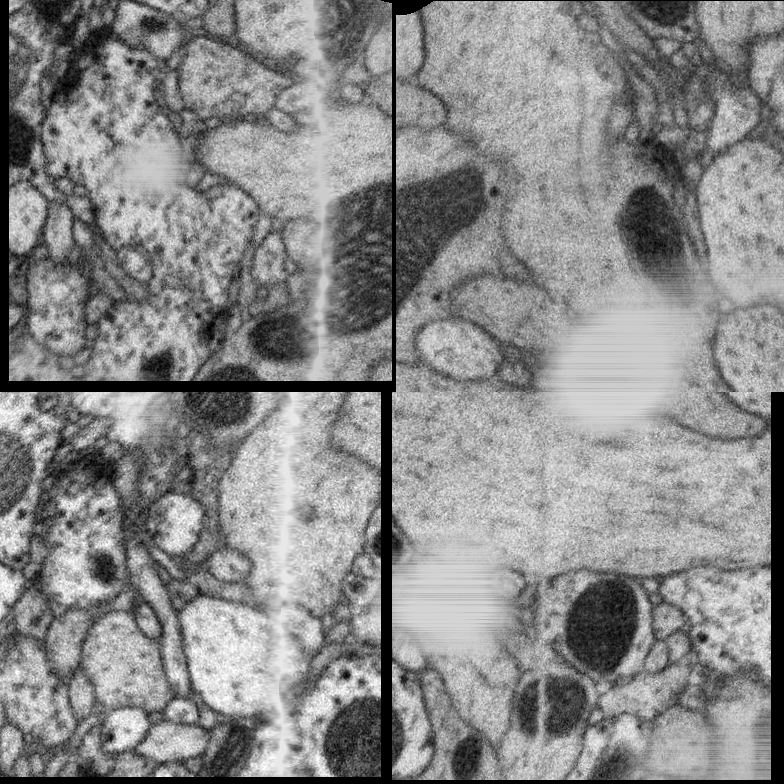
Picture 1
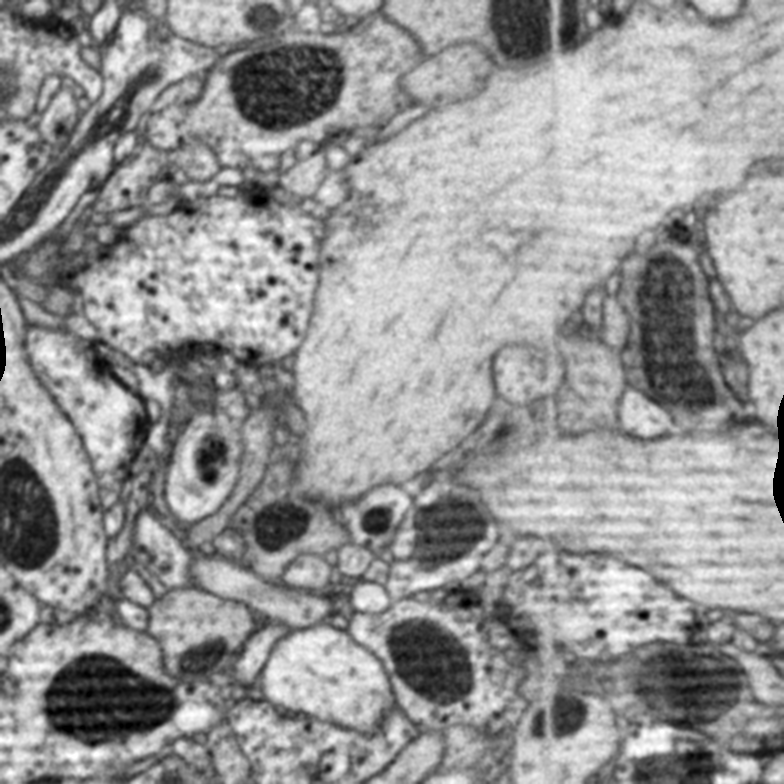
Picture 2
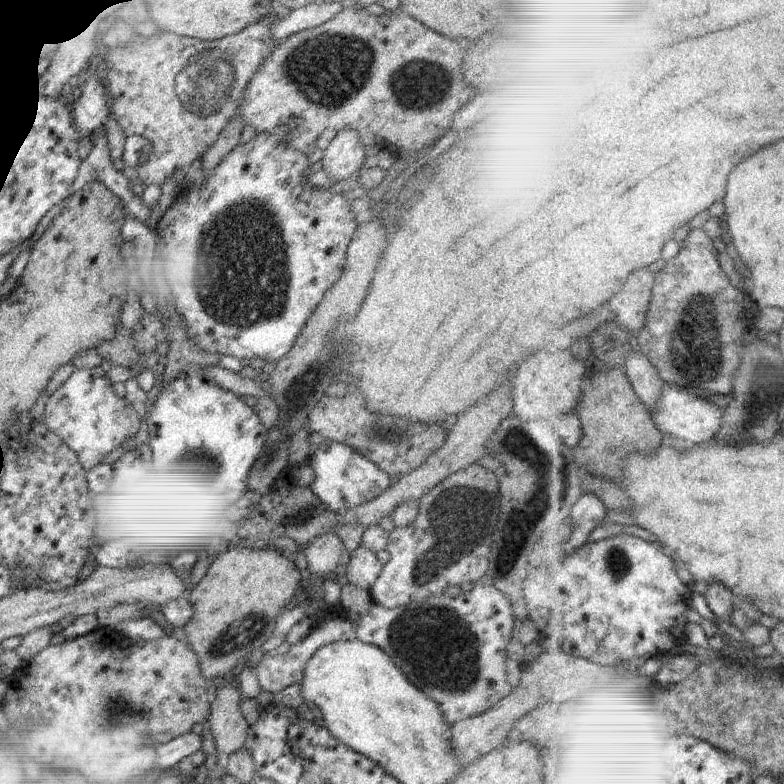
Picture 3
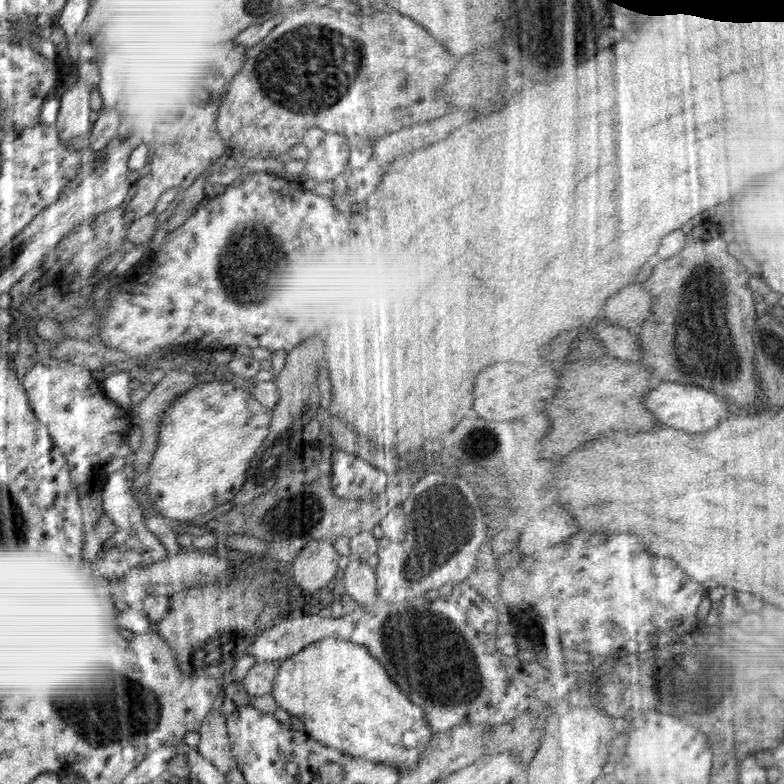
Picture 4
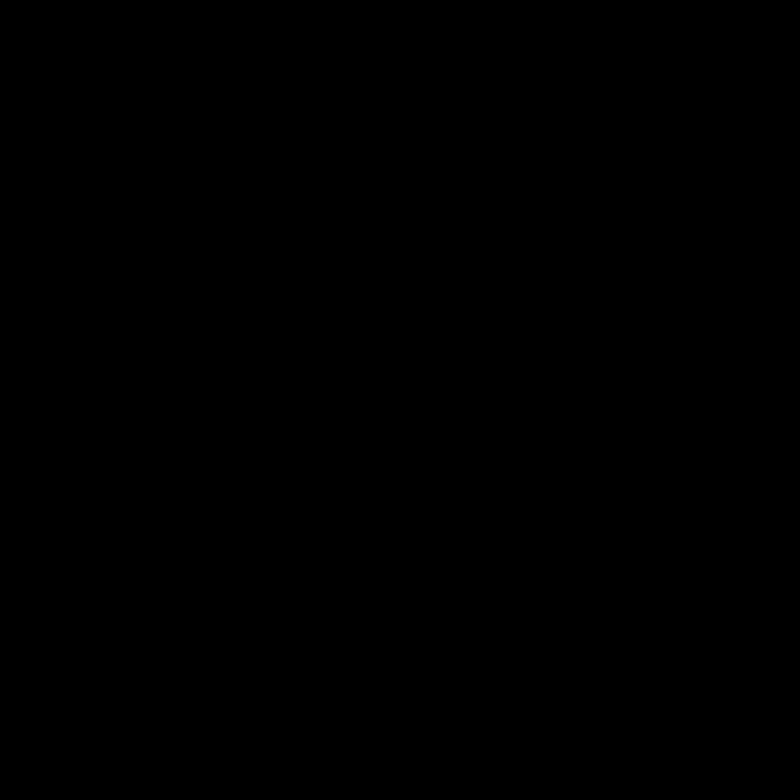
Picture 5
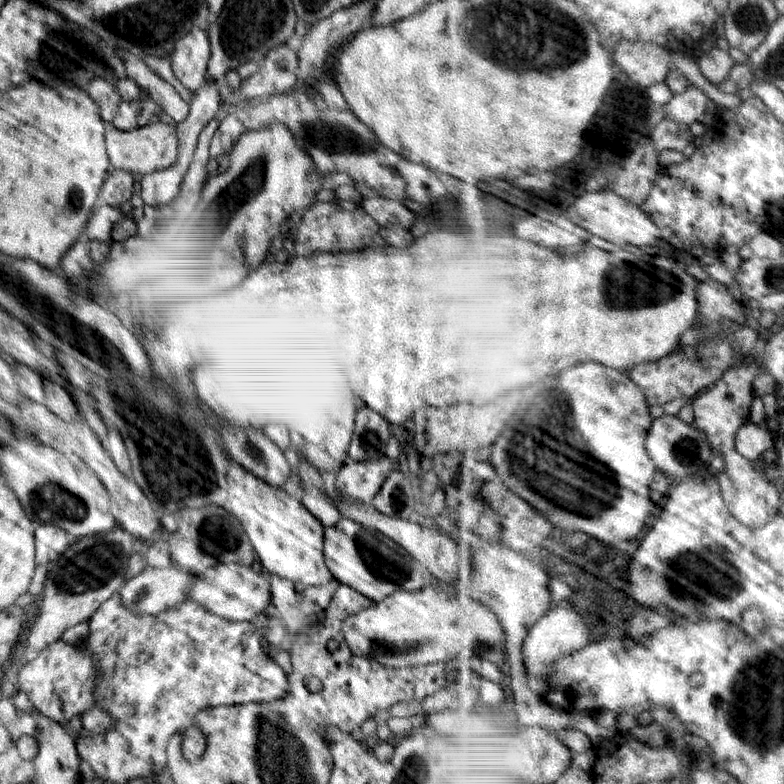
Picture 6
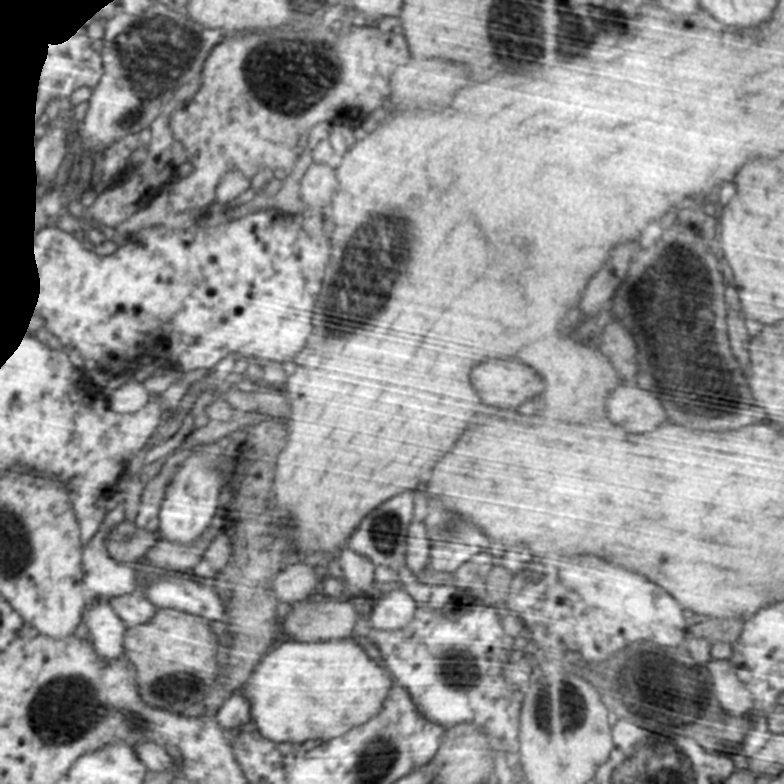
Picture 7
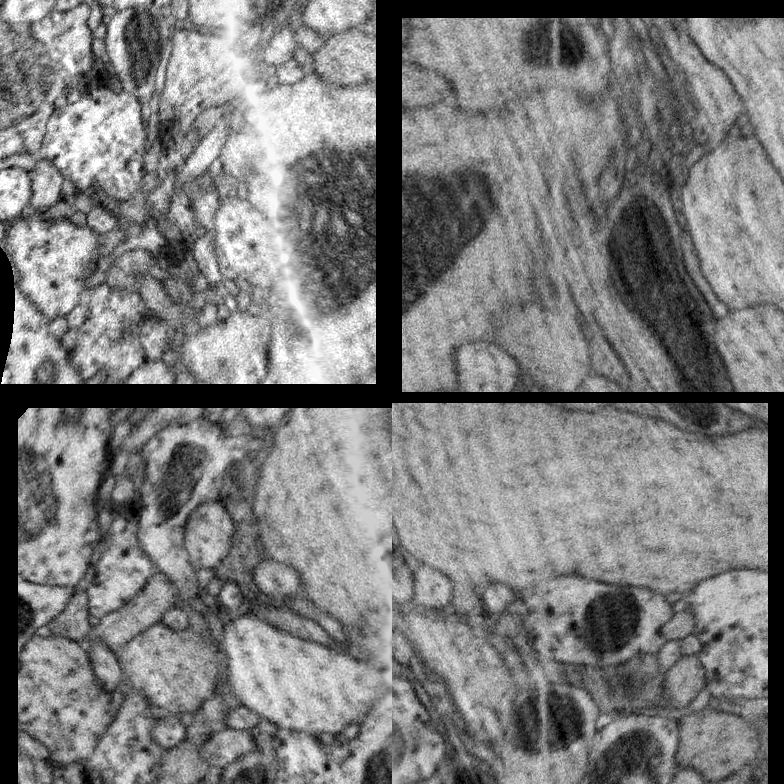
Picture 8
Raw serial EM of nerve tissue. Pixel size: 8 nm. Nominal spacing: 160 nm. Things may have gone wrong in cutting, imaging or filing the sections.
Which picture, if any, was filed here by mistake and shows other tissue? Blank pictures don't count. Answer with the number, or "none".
6

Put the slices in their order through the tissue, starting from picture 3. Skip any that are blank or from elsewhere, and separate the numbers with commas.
3, 4, 2, 7, 8, 1

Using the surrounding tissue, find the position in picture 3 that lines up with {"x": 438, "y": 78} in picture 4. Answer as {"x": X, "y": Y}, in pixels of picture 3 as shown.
{"x": 437, "y": 76}

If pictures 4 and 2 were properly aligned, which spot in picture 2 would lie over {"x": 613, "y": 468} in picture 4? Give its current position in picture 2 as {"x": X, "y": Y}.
{"x": 607, "y": 477}

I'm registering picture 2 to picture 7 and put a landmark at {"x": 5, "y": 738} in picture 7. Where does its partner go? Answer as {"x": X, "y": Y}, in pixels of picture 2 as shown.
{"x": 30, "y": 726}

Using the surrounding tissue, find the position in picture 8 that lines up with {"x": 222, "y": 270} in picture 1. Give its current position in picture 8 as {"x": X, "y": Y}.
{"x": 197, "y": 241}

